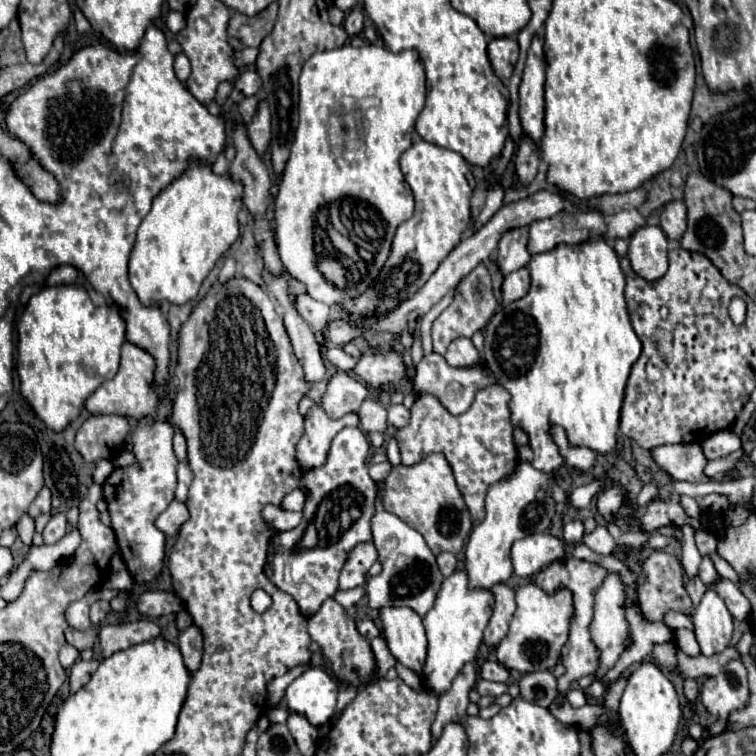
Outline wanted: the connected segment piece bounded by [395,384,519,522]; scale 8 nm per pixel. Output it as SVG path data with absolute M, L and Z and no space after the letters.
M495 384L479 390L471 408L459 416L449 414L445 406L431 394L419 394L415 404L411 406L409 424L397 428L397 442L401 450L401 464L415 464L423 456L431 452L443 452L447 462L453 468L457 486L465 498L469 512L475 520L483 520L485 516L485 494L487 488L505 478L515 470L519 454L513 442L513 424L511 424L511 410L509 410L511 394Z

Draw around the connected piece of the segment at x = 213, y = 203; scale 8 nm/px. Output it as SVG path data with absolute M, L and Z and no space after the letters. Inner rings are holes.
M191 158L189 160L189 166L181 172L181 176L177 176L169 186L165 186L155 198L153 198L153 206L149 210L149 214L143 218L139 230L137 230L137 240L135 240L135 246L133 246L133 252L131 252L131 258L129 258L129 280L137 292L137 296L141 298L143 304L163 304L165 300L171 302L171 304L185 304L187 300L195 298L199 288L201 288L201 282L205 280L205 276L211 272L211 268L215 266L215 262L229 250L229 246L239 238L239 222L237 222L237 214L243 206L243 184L241 182L235 182L229 174L215 174L211 170L211 164L209 162L203 162L199 158Z

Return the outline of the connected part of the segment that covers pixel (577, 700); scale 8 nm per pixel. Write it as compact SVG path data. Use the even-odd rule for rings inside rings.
M573 688L573 690L569 690L565 698L567 698L567 702L569 702L573 708L581 708L581 706L587 704L587 696L585 696L585 692L583 692L581 688Z

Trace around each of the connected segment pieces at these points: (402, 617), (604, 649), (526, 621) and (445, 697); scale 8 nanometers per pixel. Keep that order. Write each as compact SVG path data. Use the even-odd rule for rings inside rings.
M383 608L379 614L383 638L395 660L421 676L427 656L427 638L421 618L411 608Z
M609 574L595 596L595 618L591 622L591 638L601 650L601 666L597 670L603 676L623 654L625 640L629 636L629 624L625 620L625 590L617 574Z
M529 582L517 588L517 610L511 620L507 636L497 646L497 660L519 672L553 670L561 660L561 650L569 638L573 618L573 592L559 586L553 594L543 592L537 584Z
M467 662L457 678L453 680L451 688L439 696L439 710L433 724L433 738L439 738L443 726L453 720L461 720L469 706L469 690L477 682L477 662Z

